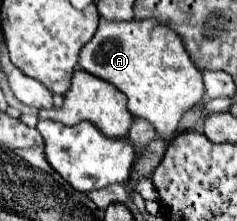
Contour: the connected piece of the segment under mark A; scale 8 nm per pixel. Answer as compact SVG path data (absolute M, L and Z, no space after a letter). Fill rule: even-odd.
M101 18L95 36L81 50L79 68L119 88L129 100L129 112L149 120L155 126L157 139L145 148L145 153L135 164L135 172L141 176L149 176L157 168L181 116L205 96L201 70L189 58L179 36L155 18L127 22L107 22Z

